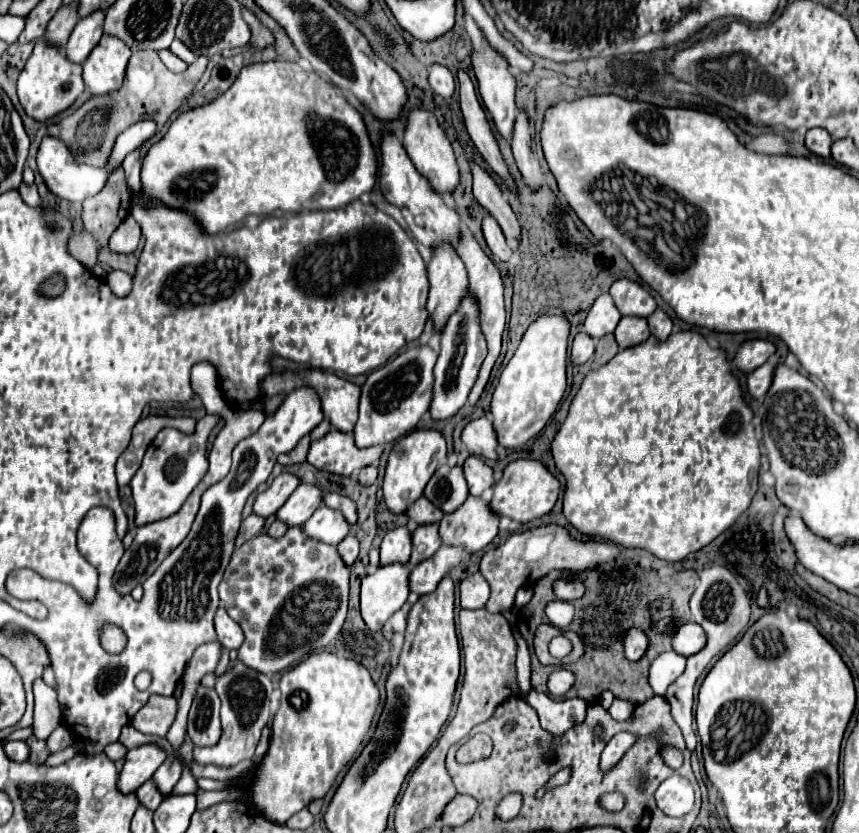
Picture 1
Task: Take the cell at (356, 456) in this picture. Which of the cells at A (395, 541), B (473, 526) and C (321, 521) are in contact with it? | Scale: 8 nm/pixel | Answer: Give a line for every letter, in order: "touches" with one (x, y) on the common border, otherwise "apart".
A: apart
B: apart
C: apart

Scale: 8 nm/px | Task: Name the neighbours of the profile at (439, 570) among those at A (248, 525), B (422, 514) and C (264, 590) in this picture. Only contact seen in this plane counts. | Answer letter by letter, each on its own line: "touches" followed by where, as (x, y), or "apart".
A: apart
B: apart
C: apart

